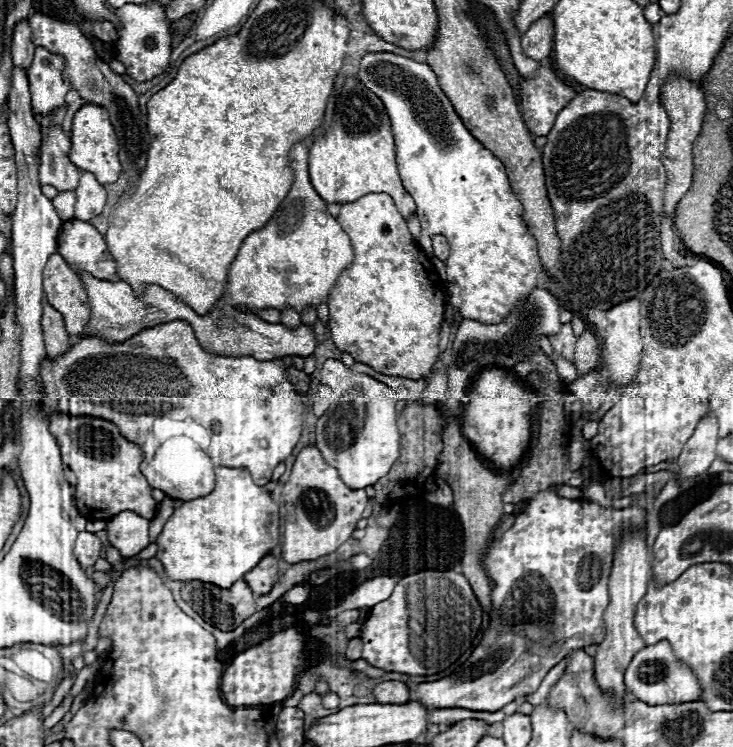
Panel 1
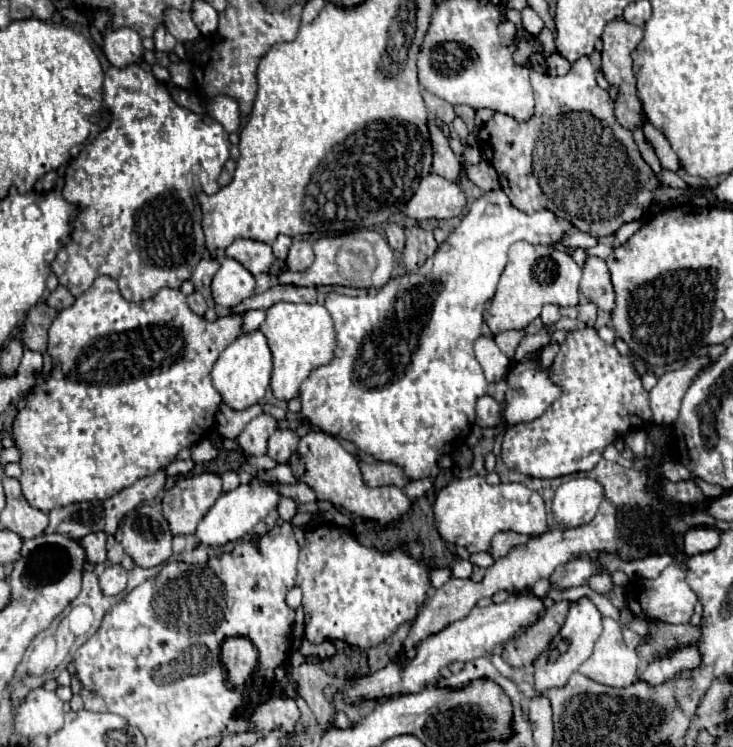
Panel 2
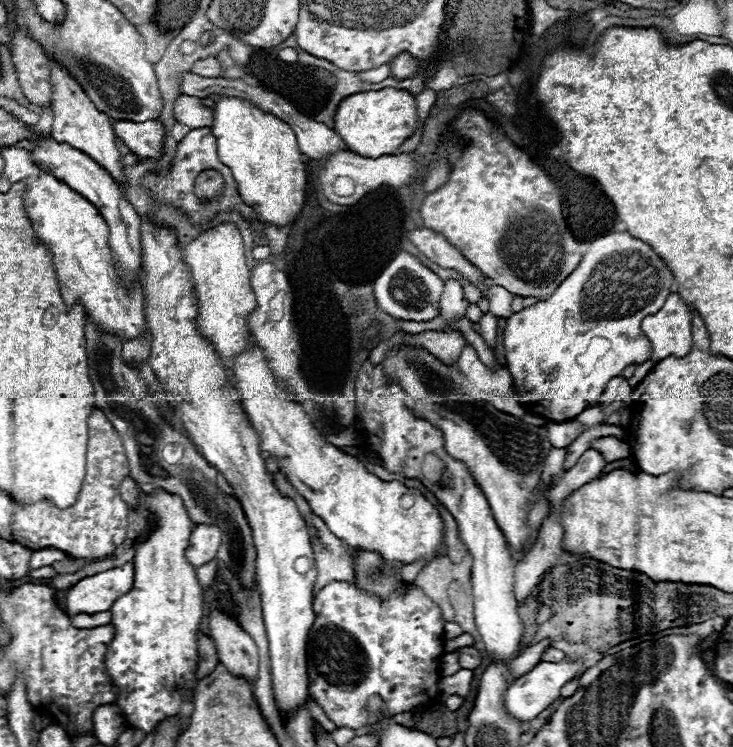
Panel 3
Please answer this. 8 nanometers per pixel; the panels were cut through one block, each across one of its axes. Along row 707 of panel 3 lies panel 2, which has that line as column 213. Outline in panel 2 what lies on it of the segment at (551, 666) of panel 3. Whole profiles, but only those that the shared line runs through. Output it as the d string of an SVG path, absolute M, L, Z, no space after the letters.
M254 478L252 484L240 484L236 490L230 490L226 494L222 494L216 504L208 510L208 514L200 520L198 528L196 528L196 544L198 546L210 546L210 548L220 548L224 544L228 544L230 540L238 540L244 534L252 532L252 528L264 518L268 516L268 512L272 512L276 508L280 500L280 494L274 490L274 484L264 484L258 478Z

